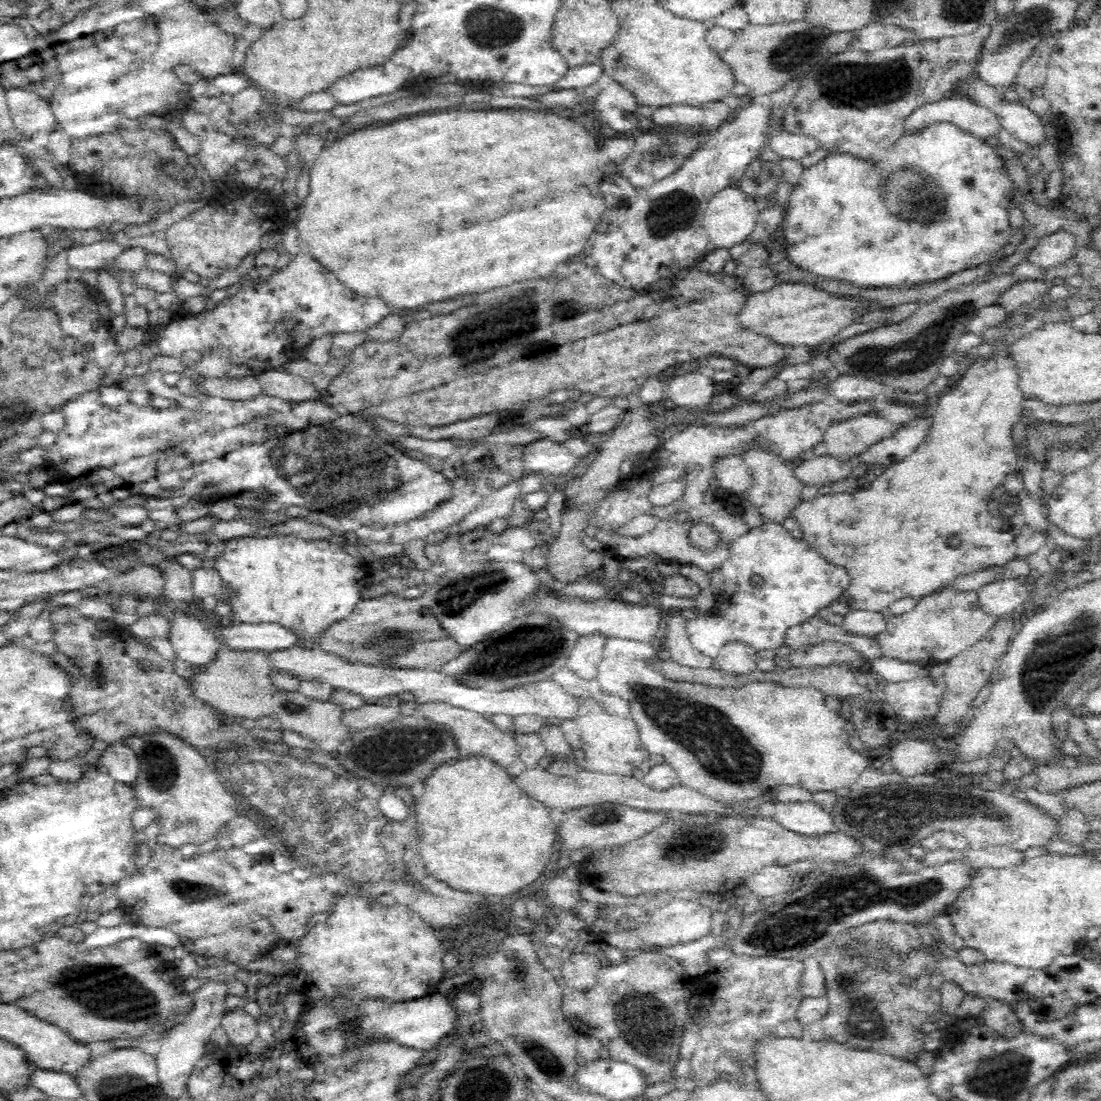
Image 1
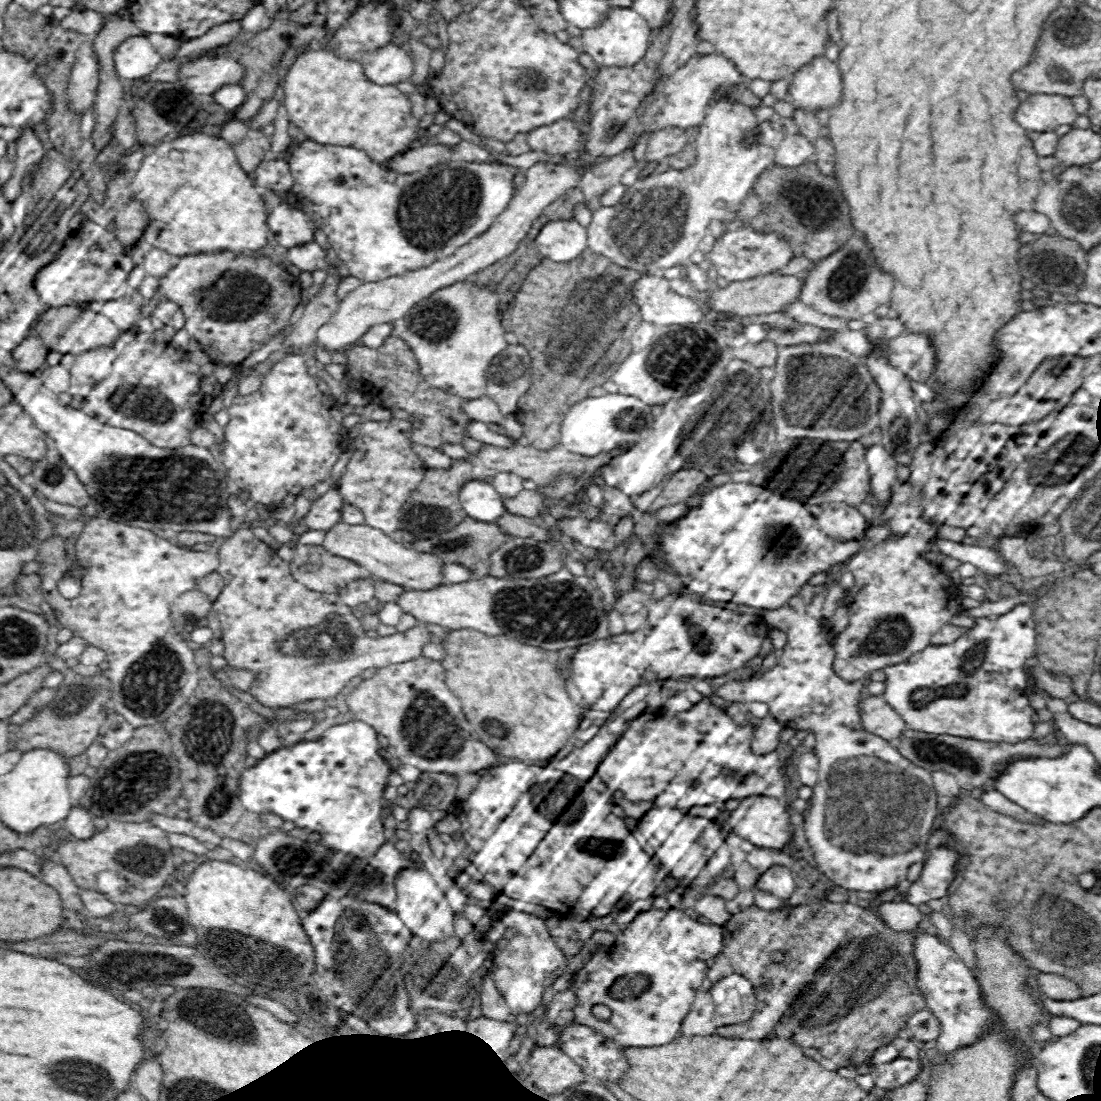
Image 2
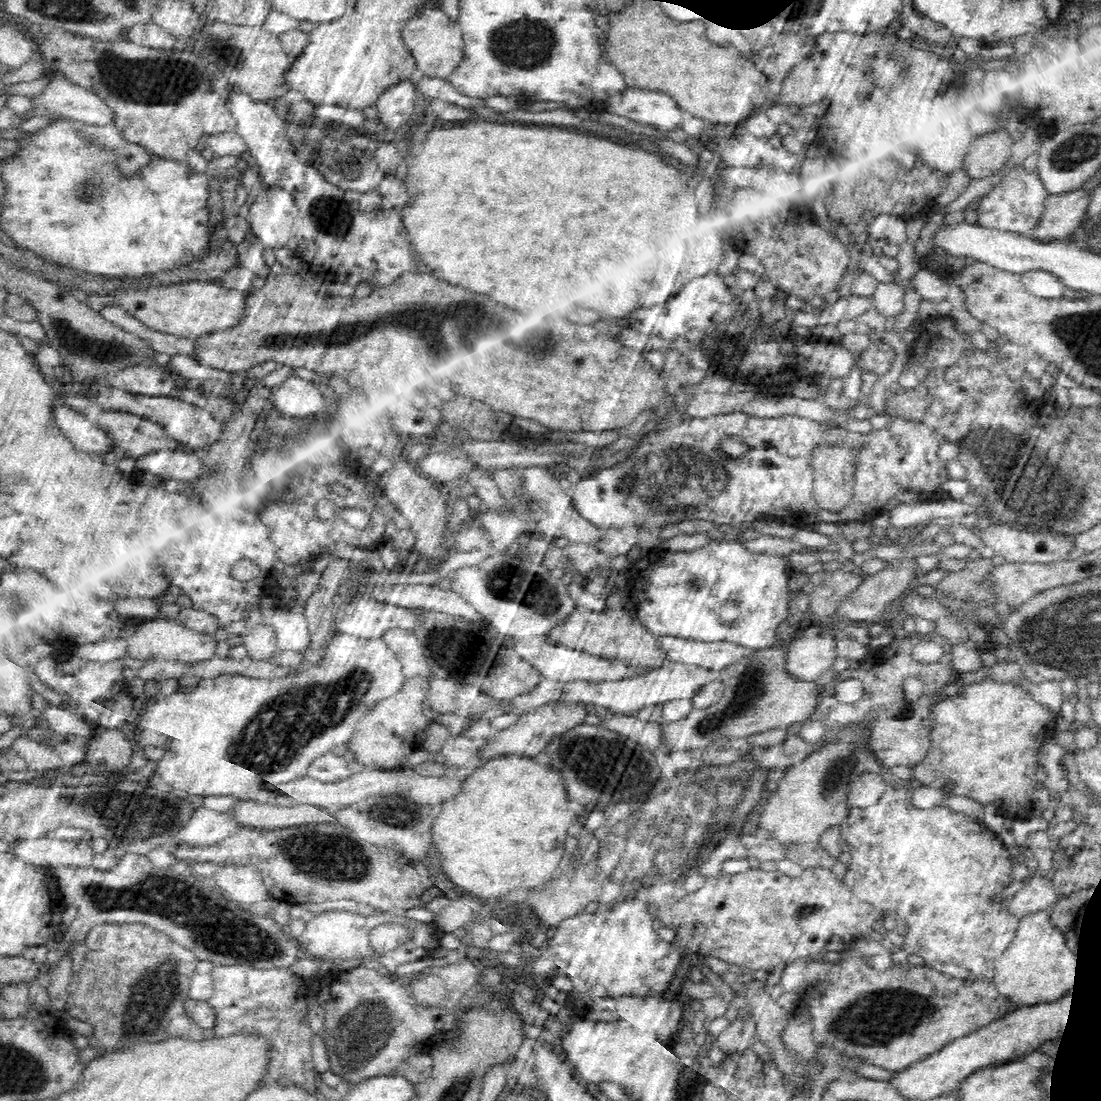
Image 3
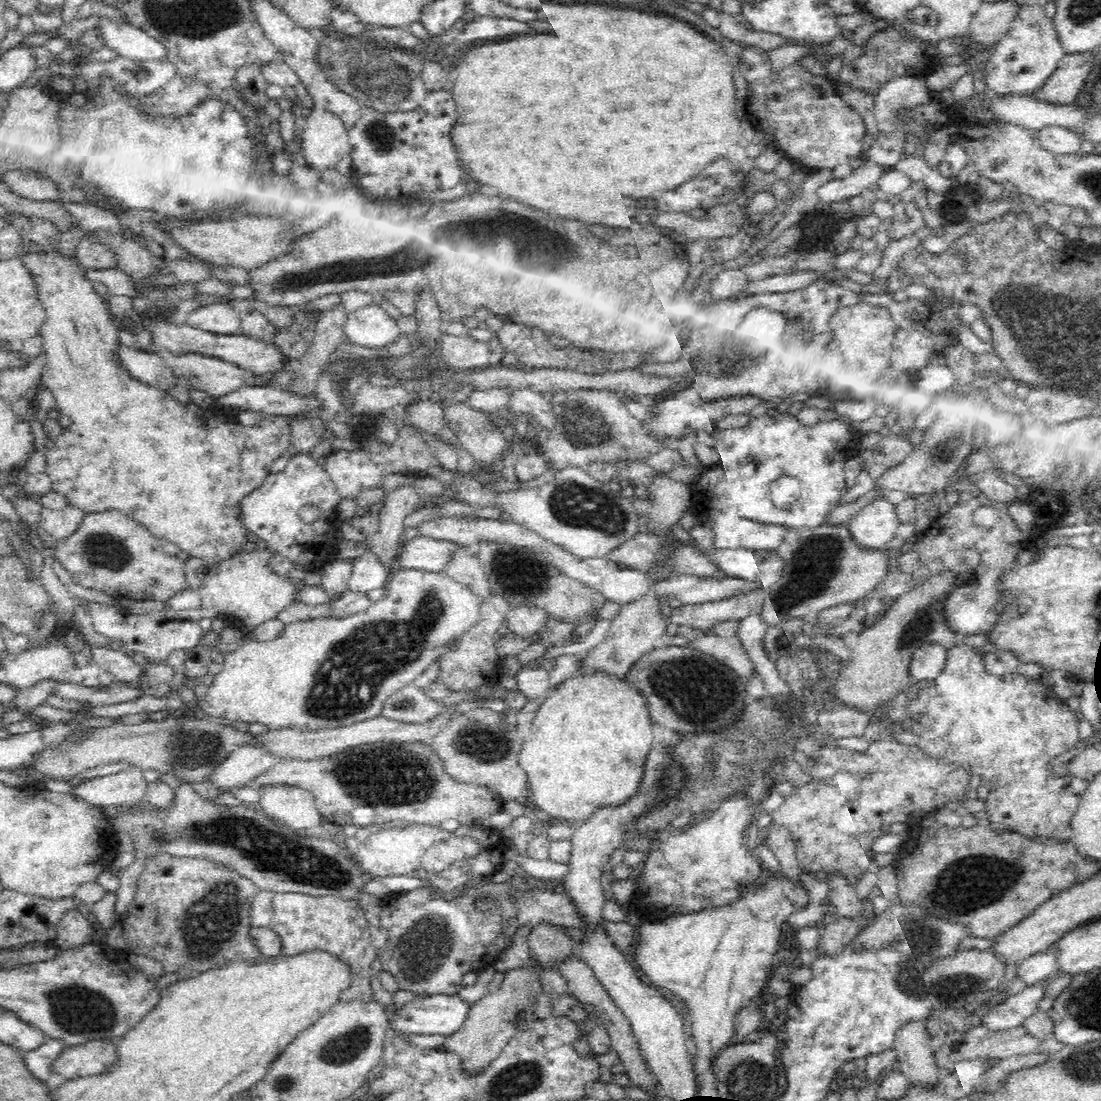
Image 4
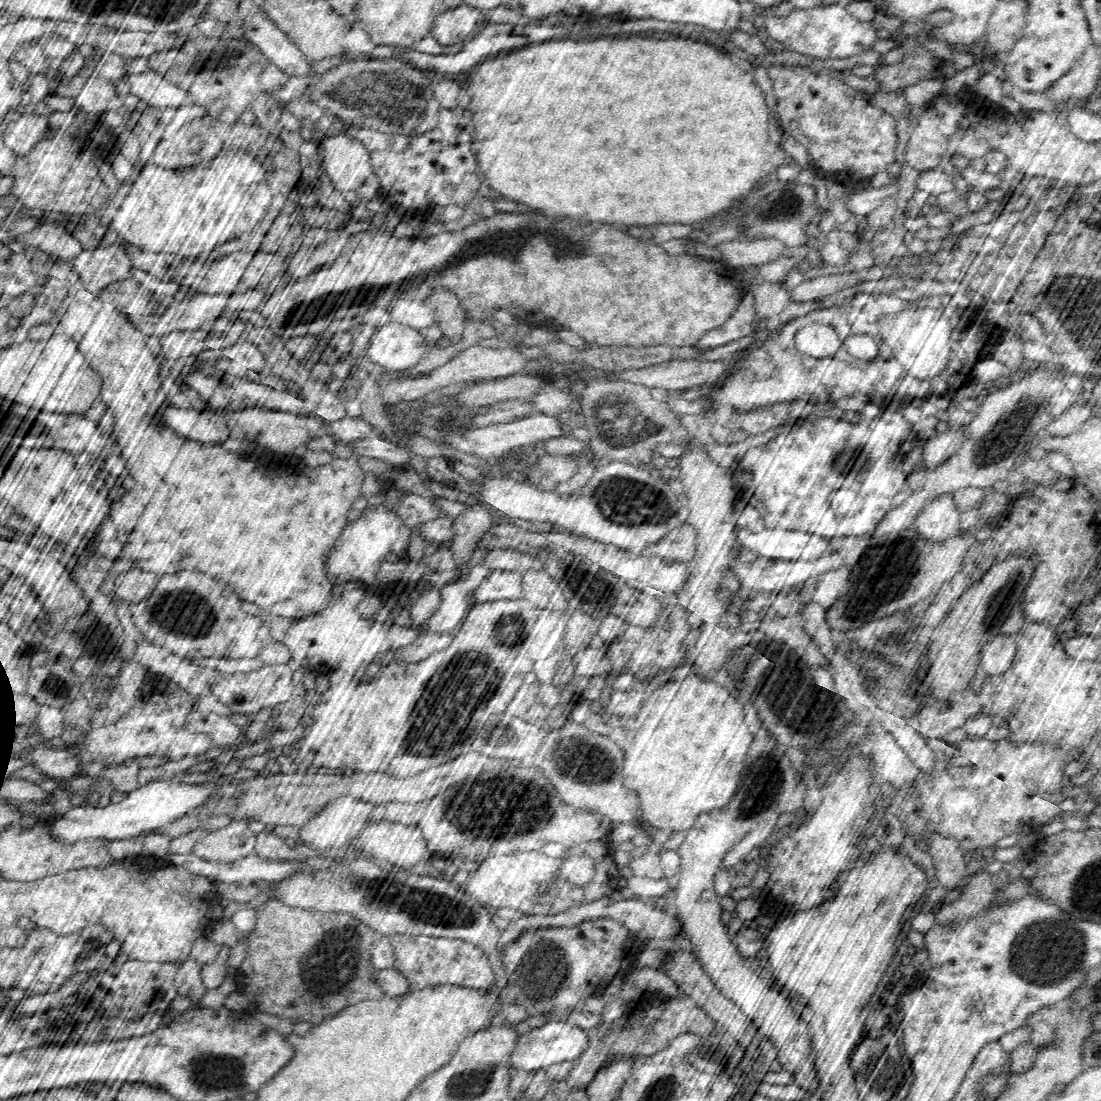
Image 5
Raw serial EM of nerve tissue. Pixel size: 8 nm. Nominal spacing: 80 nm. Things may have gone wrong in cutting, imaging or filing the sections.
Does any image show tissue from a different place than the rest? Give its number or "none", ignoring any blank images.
2

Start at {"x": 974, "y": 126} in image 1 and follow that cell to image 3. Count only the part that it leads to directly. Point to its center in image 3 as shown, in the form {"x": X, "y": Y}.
{"x": 61, "y": 98}

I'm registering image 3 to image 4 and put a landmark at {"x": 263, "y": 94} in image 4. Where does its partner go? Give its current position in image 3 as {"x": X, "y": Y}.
{"x": 217, "y": 163}

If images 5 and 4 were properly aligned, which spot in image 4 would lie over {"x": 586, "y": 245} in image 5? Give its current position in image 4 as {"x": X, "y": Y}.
{"x": 554, "y": 240}

